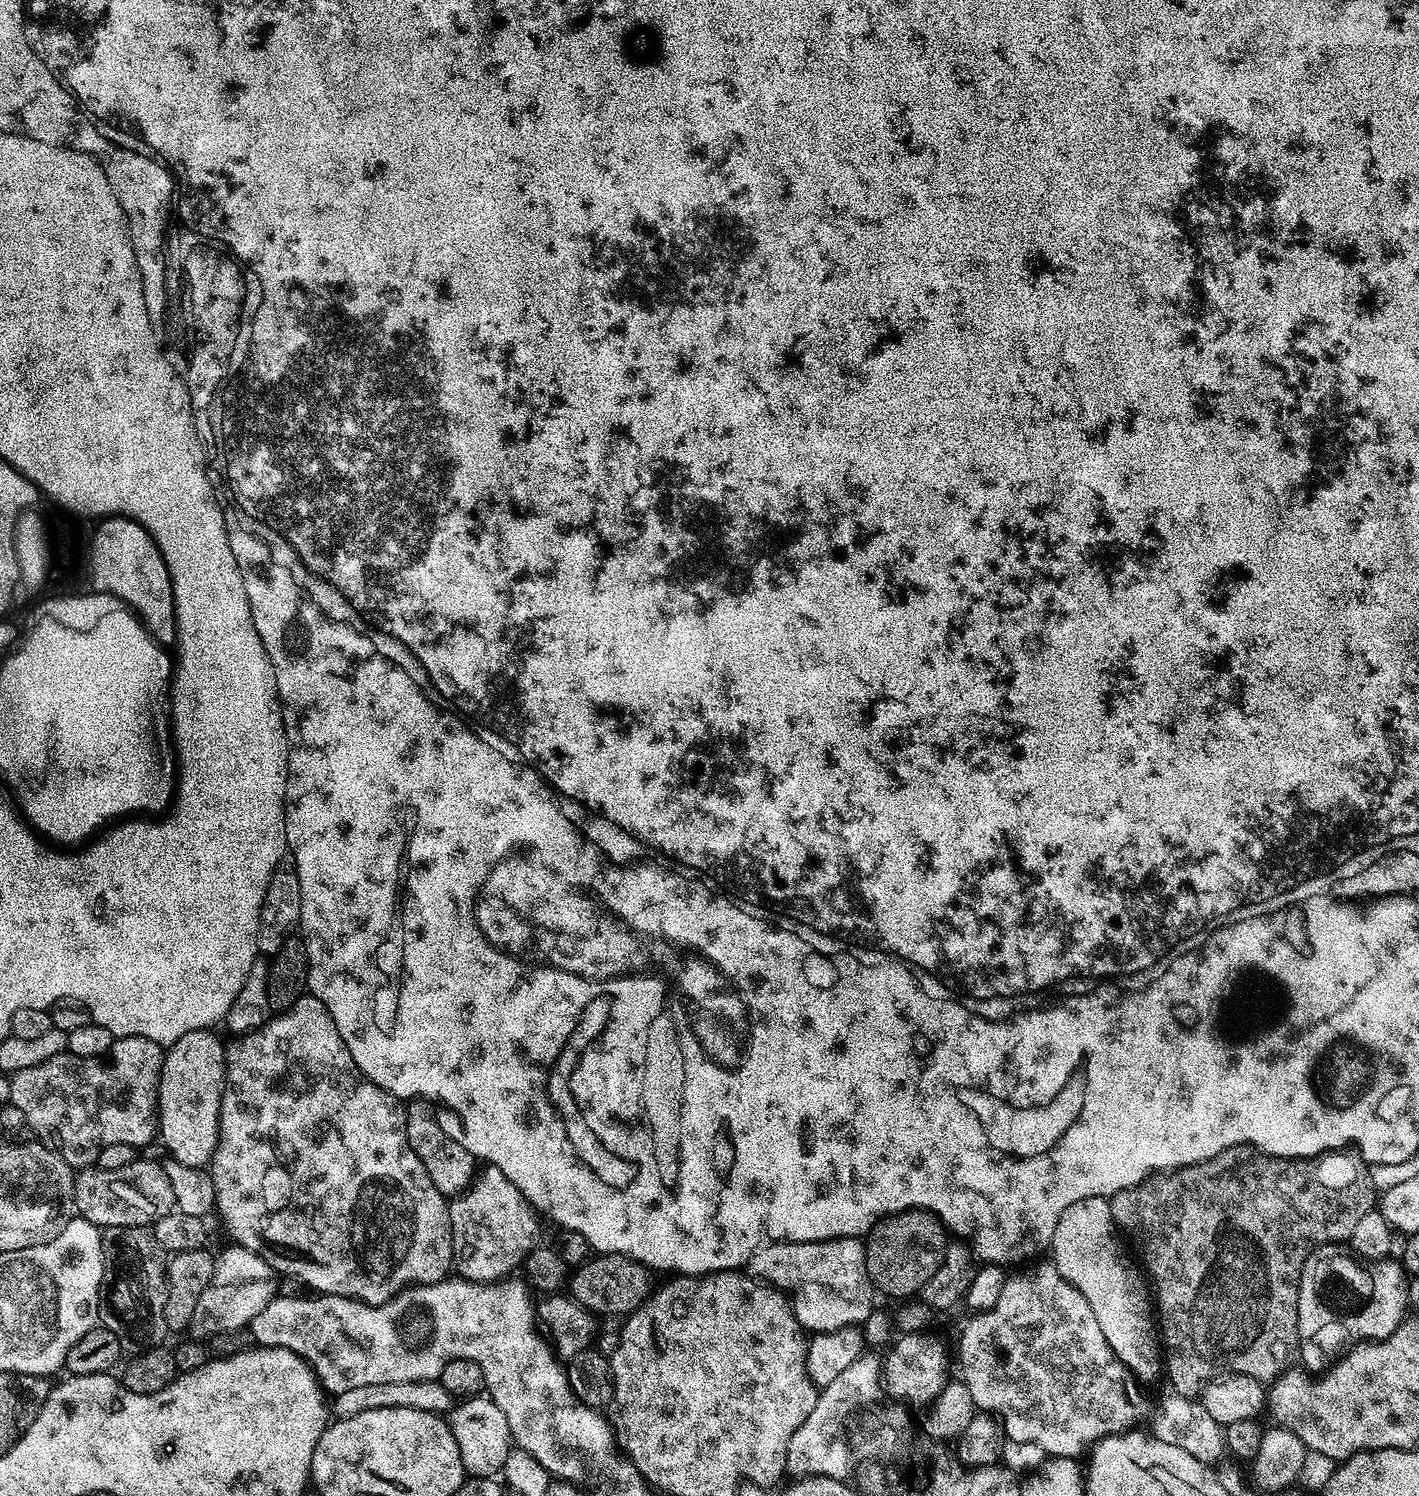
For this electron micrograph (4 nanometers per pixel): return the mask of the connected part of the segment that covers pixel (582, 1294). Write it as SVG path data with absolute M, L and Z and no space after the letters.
M617 1252L593 1255L567 1277L566 1288L573 1300L577 1300L589 1313L601 1312L604 1316L623 1318L634 1311L650 1295L649 1269Z

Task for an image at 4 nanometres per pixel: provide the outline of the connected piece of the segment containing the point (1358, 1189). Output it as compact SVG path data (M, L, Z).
M1248 1146L1227 1148L1222 1154L1201 1164L1177 1168L1167 1174L1153 1174L1135 1188L1127 1188L1111 1196L1108 1205L1113 1218L1129 1241L1132 1239L1134 1243L1140 1244L1140 1252L1144 1255L1143 1267L1154 1281L1154 1300L1158 1305L1158 1328L1162 1333L1162 1344L1167 1352L1166 1376L1168 1372L1169 1378L1172 1379L1171 1391L1177 1396L1196 1398L1203 1393L1206 1382L1223 1377L1225 1374L1249 1376L1261 1382L1271 1382L1289 1371L1291 1364L1288 1363L1291 1362L1296 1348L1298 1352L1300 1344L1298 1292L1304 1264L1308 1257L1319 1249L1316 1248L1319 1244L1340 1246L1340 1243L1348 1242L1354 1233L1354 1226L1368 1212L1373 1211L1377 1204L1378 1189L1372 1181L1370 1165L1355 1151L1333 1150L1325 1155L1306 1160L1279 1160L1277 1156L1266 1156L1263 1152L1255 1151Z

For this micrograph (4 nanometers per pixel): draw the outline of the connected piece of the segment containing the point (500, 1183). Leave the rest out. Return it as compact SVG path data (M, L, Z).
M491 1166L479 1169L472 1182L449 1203L448 1217L452 1227L452 1262L454 1272L459 1279L475 1280L477 1282L496 1282L507 1277L512 1267L523 1265L525 1255L537 1247L540 1236L540 1224L537 1213L528 1199L519 1192L502 1174L502 1170Z

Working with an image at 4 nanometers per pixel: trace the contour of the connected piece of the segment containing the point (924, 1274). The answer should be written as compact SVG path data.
M913 1208L910 1212L899 1212L893 1216L888 1216L880 1223L872 1227L864 1240L864 1253L866 1254L866 1270L868 1276L872 1279L873 1289L884 1296L893 1296L894 1299L900 1300L903 1296L906 1298L915 1297L934 1278L934 1270L944 1257L944 1250L950 1243L949 1233L946 1231L940 1220L933 1212L923 1212L920 1208Z

